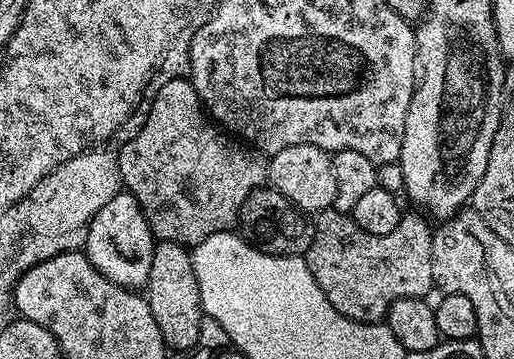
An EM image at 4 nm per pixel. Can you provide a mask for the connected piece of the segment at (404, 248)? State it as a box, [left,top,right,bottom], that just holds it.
[305,209,433,323]

